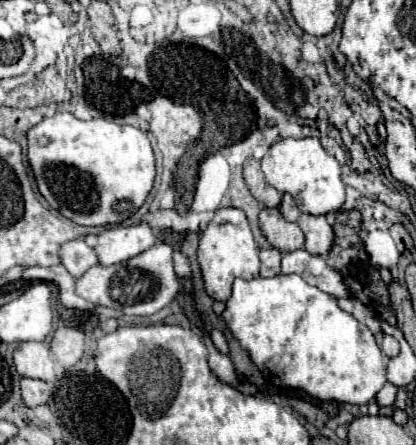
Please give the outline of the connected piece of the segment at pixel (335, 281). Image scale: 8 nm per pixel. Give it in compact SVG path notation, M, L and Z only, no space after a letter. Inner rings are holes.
M305 249L285 253L281 259L281 273L297 273L309 285L315 285L333 297L339 297L339 299L353 297L349 293L349 289L345 287L341 273L337 273L337 269L329 267L323 255L313 255Z

